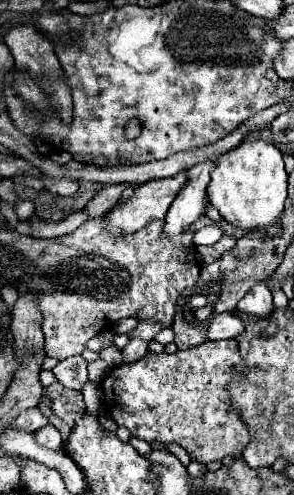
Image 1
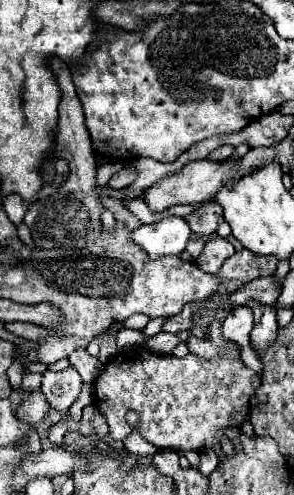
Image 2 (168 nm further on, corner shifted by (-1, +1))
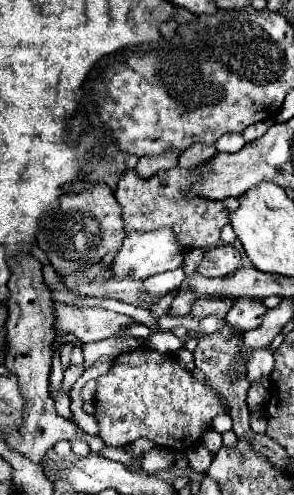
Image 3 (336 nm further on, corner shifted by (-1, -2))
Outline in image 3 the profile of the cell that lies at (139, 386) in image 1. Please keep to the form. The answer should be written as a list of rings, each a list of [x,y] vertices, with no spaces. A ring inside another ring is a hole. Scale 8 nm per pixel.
[[[146,347],[118,355],[110,371],[96,379],[94,407],[100,437],[106,445],[126,447],[146,437],[154,445],[176,453],[194,447],[202,433],[210,429],[214,417],[228,413],[222,407],[222,399],[192,373],[184,371],[172,355]]]

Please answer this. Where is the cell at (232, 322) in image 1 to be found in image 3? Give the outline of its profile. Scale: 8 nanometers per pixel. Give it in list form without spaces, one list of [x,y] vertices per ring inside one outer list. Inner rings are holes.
[[[242,297],[234,303],[234,307],[226,315],[226,323],[240,329],[242,333],[258,327],[262,323],[262,317],[266,313],[266,305],[260,299],[248,299]]]

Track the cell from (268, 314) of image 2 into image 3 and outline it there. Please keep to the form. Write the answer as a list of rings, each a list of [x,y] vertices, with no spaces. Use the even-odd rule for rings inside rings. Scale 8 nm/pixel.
[[[266,347],[266,349],[260,349],[260,351],[250,353],[250,359],[246,363],[246,375],[248,375],[250,383],[254,383],[260,377],[268,377],[270,371],[272,371],[272,367],[274,367],[272,349]]]

